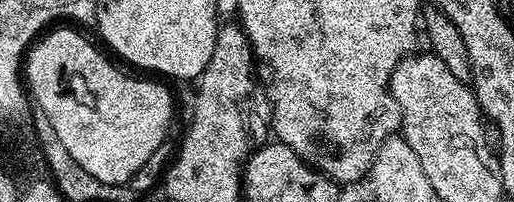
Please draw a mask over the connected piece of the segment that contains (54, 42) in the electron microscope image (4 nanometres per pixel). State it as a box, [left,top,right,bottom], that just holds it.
[26,30,172,184]

